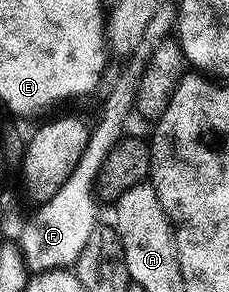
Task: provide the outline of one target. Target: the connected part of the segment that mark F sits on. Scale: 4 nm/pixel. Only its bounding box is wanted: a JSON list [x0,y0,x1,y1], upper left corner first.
[17,30,155,274]

